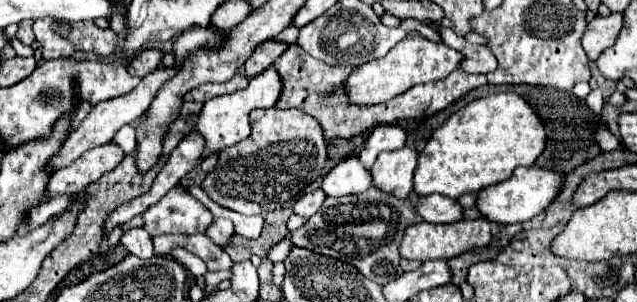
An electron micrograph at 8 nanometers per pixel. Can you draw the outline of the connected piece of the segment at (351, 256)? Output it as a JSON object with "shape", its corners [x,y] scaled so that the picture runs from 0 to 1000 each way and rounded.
{"shape":[[[584,613],[565,646],[512,652],[502,699],[490,712],[468,765],[455,772],[455,785],[465,818],[537,858],[549,877],[559,877],[571,917],[590,930],[593,944],[606,944],[634,904],[628,891],[625,818],[637,752],[659,732],[662,719],[653,705],[647,652],[625,659]]]}

